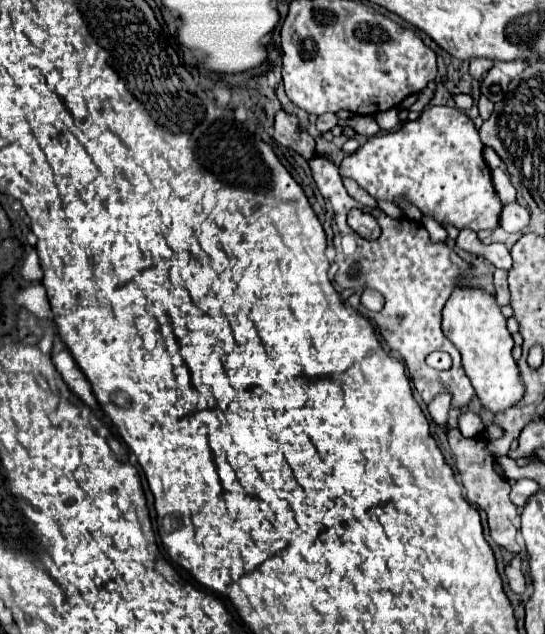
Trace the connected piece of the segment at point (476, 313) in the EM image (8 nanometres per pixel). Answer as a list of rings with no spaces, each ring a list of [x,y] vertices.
[[[478,287],[456,289],[442,309],[442,331],[460,351],[462,369],[486,411],[496,415],[522,401],[524,381],[518,363],[512,359],[514,341],[506,329],[506,317],[500,313],[500,305],[490,293]]]

